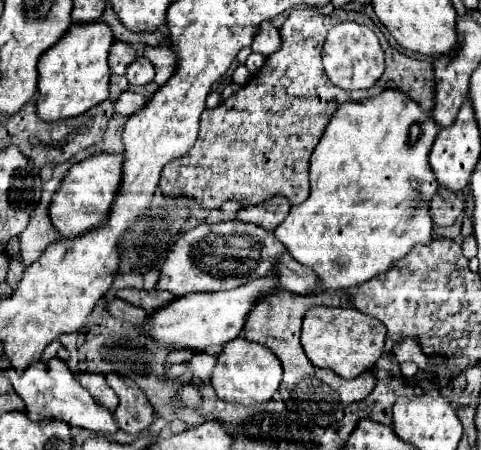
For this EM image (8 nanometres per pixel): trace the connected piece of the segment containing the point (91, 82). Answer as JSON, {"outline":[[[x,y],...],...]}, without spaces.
{"outline":[[[84,23],[84,27],[72,27],[40,55],[38,61],[38,99],[36,115],[44,121],[60,121],[76,117],[90,107],[102,103],[108,97],[108,51],[114,37],[106,23]]]}

